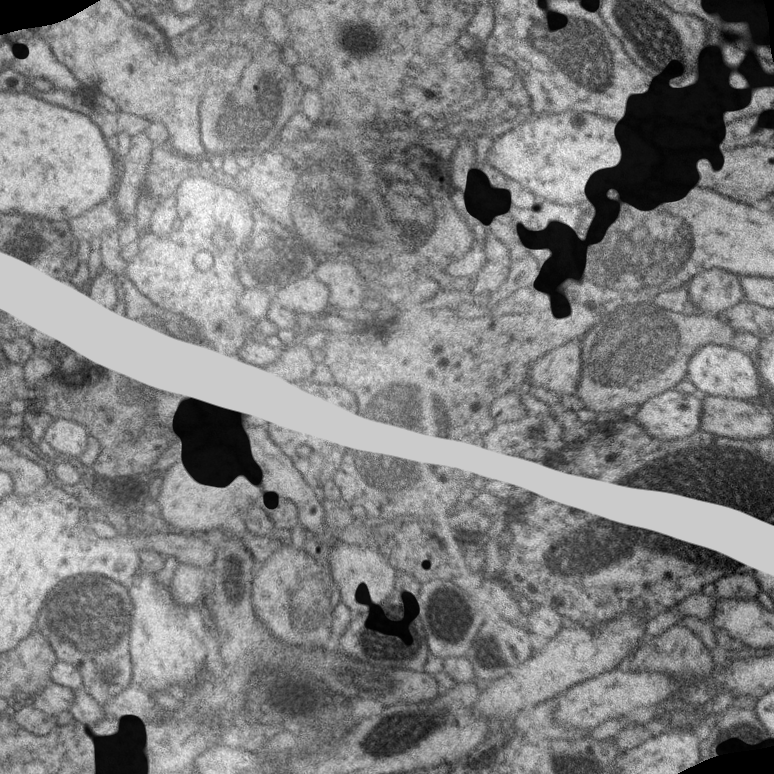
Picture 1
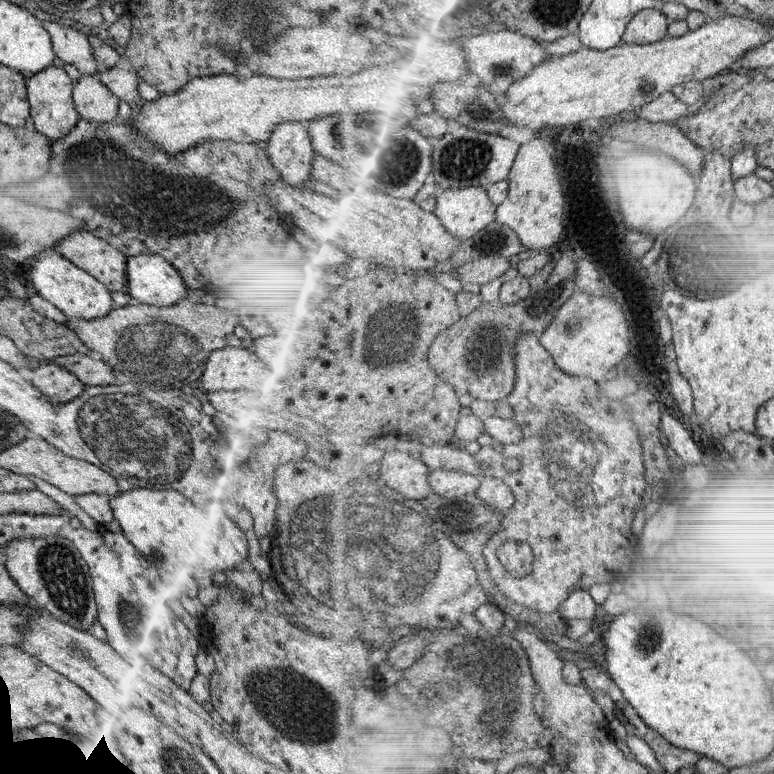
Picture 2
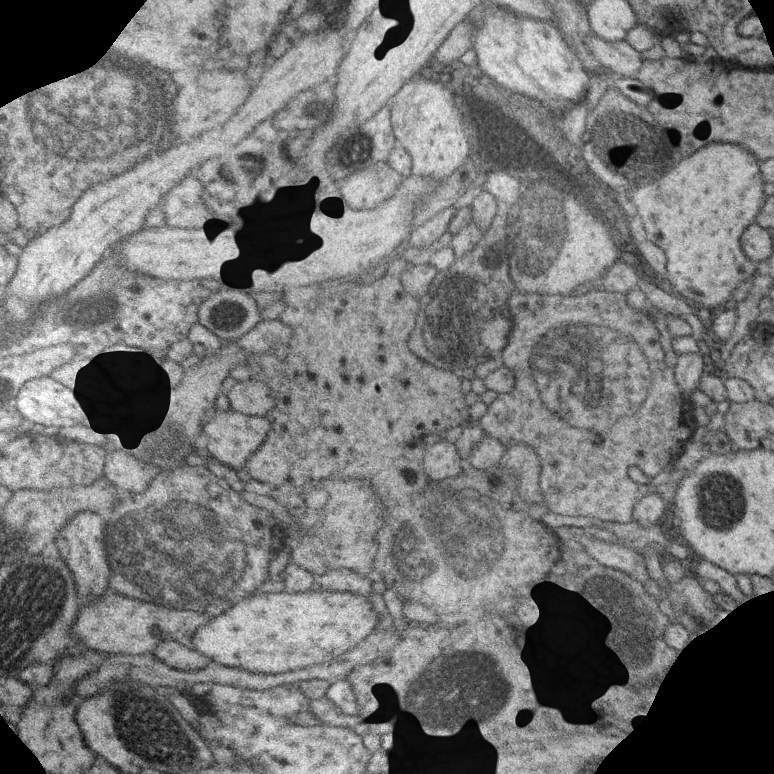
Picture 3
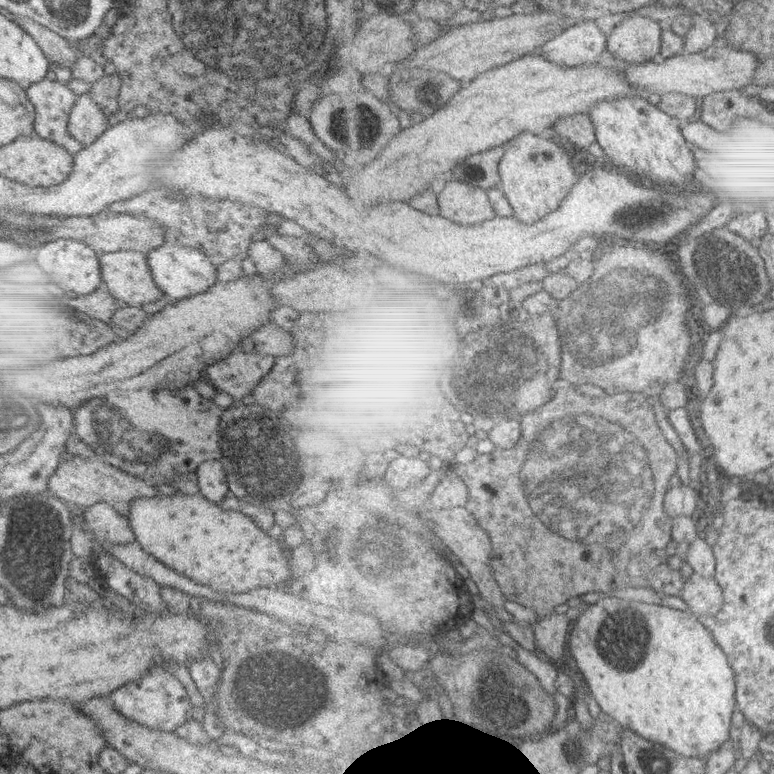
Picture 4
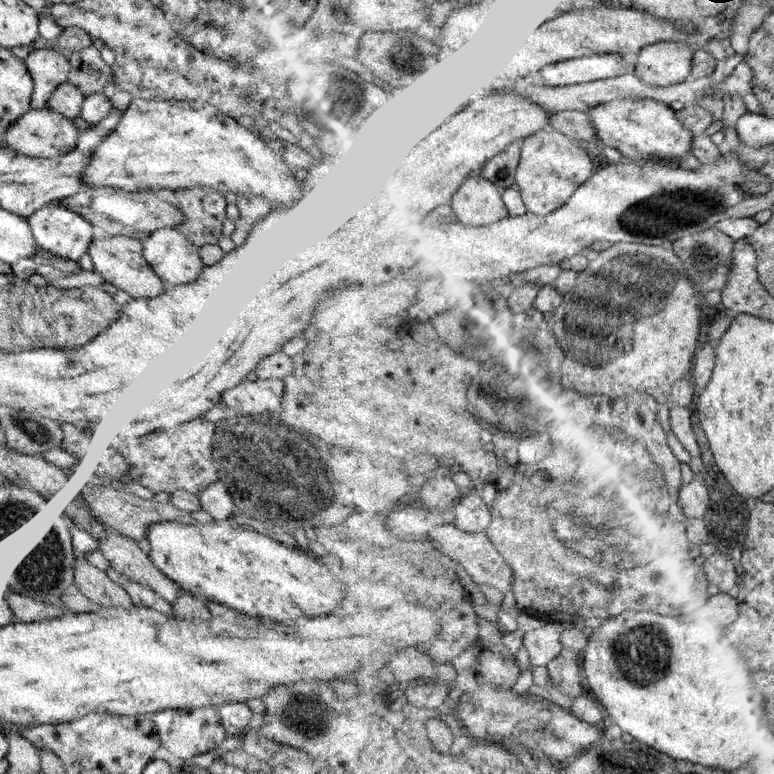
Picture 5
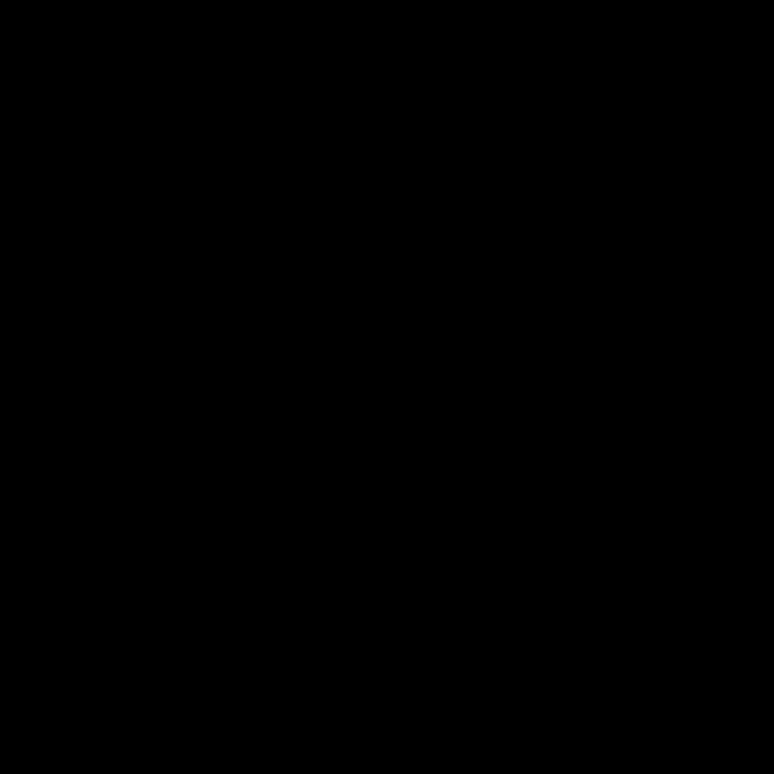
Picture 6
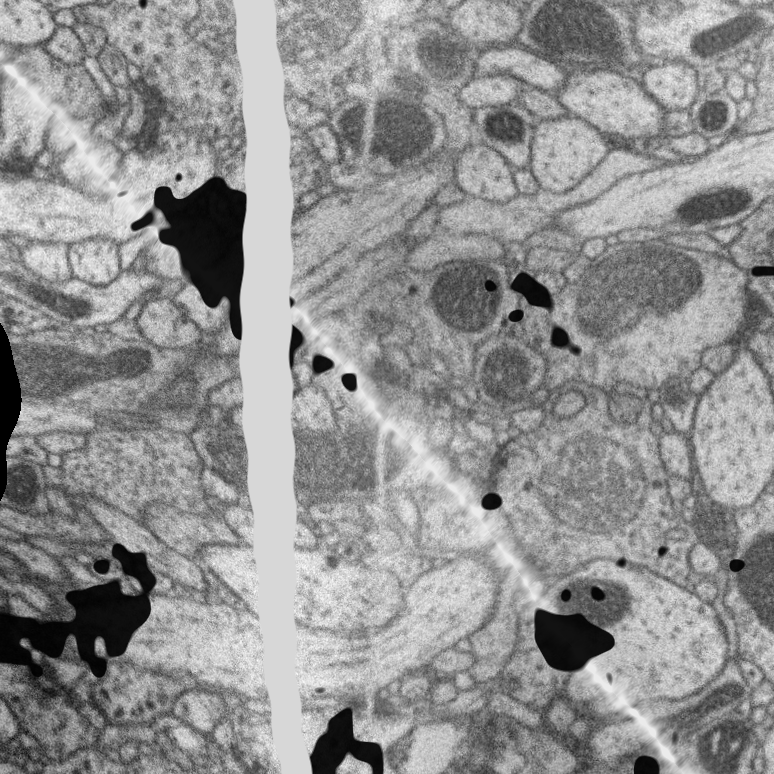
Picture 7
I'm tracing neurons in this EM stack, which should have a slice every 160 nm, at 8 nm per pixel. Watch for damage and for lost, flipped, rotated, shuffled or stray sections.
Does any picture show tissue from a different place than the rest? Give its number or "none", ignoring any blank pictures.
none

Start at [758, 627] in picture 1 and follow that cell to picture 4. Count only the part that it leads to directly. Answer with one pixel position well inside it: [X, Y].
[53, 47]

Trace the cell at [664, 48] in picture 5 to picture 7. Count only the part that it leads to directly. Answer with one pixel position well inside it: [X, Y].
[674, 85]

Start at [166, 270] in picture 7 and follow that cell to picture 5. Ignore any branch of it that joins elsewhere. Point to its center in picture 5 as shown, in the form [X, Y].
[121, 214]

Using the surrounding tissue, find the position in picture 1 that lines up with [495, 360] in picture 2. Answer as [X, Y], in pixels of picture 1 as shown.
[285, 446]

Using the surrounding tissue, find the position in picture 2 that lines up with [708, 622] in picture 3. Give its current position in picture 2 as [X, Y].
[584, 735]

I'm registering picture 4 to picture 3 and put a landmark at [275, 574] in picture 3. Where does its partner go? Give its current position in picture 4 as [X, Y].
[203, 479]

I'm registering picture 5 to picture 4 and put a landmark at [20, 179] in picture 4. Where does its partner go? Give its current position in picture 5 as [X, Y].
[11, 150]

